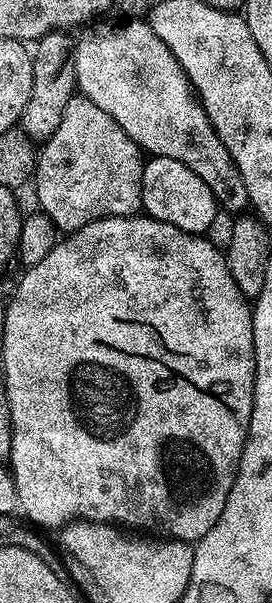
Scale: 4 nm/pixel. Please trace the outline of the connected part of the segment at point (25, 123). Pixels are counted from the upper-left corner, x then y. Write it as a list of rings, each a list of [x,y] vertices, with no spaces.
[[[66,30],[50,31],[48,35],[38,39],[33,47],[33,93],[29,97],[29,105],[25,105],[21,126],[23,132],[36,141],[45,141],[53,137],[53,133],[57,133],[65,105],[69,105],[69,101],[77,93],[73,39],[67,35],[70,34]]]

